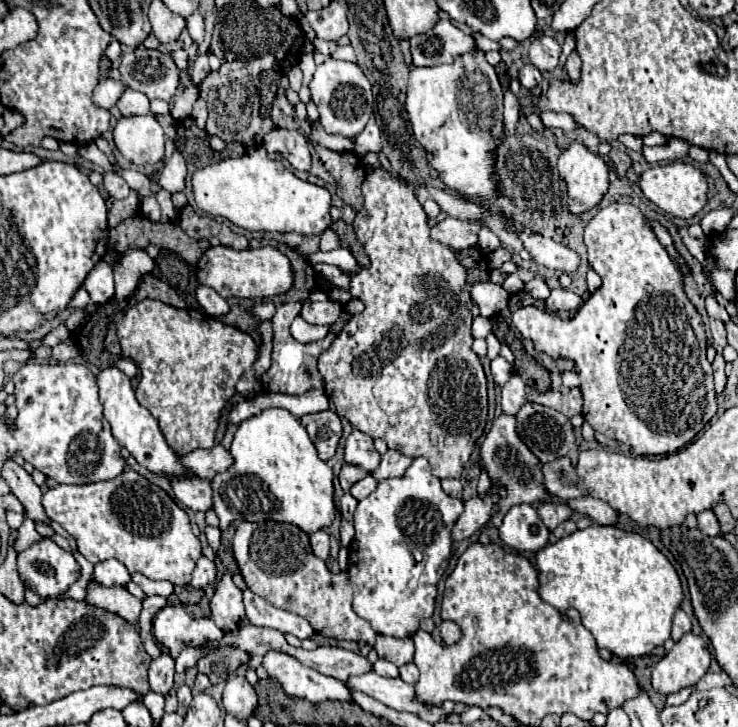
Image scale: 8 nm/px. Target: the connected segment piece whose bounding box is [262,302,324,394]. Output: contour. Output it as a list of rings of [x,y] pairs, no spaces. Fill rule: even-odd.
[[[286,302],[282,304],[274,318],[272,318],[272,330],[274,330],[274,348],[272,348],[272,364],[270,370],[262,376],[262,386],[266,392],[286,392],[286,394],[304,394],[310,388],[322,388],[322,376],[316,368],[316,360],[318,356],[324,352],[318,342],[310,342],[310,344],[300,344],[294,342],[292,334],[290,334],[290,322],[300,314],[300,302]]]

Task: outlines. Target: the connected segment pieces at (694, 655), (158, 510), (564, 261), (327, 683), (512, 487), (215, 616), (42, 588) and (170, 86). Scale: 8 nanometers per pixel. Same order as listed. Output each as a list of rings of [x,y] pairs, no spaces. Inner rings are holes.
[[[684,634],[674,648],[654,666],[652,686],[662,694],[694,686],[710,668],[710,652],[702,636]]]
[[[126,468],[118,478],[108,482],[82,484],[82,486],[58,484],[56,488],[48,488],[42,496],[42,506],[50,520],[58,522],[70,536],[74,536],[78,552],[92,564],[116,558],[130,570],[130,574],[140,572],[152,580],[168,580],[174,586],[176,584],[182,586],[190,582],[194,564],[202,554],[200,540],[192,534],[186,512],[178,508],[176,502],[162,488],[148,482],[132,468]]]
[[[520,234],[526,250],[530,250],[532,254],[532,260],[536,264],[544,264],[546,268],[552,268],[552,270],[560,270],[560,272],[566,272],[566,274],[572,274],[578,270],[580,266],[580,256],[570,250],[568,246],[564,244],[556,244],[554,240],[550,238],[542,238],[540,234]]]
[[[270,650],[264,656],[264,668],[268,676],[276,678],[290,696],[306,698],[314,704],[326,700],[342,700],[342,702],[352,700],[344,682],[318,674],[316,670],[310,670],[290,654]]]
[[[500,414],[494,424],[492,424],[492,430],[488,432],[484,444],[482,444],[482,468],[488,470],[490,474],[490,480],[492,484],[500,484],[504,490],[502,490],[502,500],[498,502],[496,506],[496,514],[492,516],[492,520],[488,522],[488,526],[500,526],[504,514],[510,510],[510,506],[514,504],[522,504],[522,502],[528,502],[528,504],[534,504],[534,502],[562,502],[558,498],[552,498],[548,496],[544,484],[542,484],[542,472],[540,472],[540,462],[538,458],[526,448],[526,444],[518,438],[516,434],[516,418],[510,416],[510,414]]]
[[[224,574],[224,578],[220,580],[216,594],[210,600],[210,608],[212,608],[212,620],[222,632],[232,632],[240,628],[242,620],[246,618],[242,604],[242,590],[234,586],[230,574]]]
[[[42,538],[34,542],[30,548],[18,552],[18,574],[26,588],[34,590],[42,600],[50,600],[66,594],[68,588],[80,578],[80,564],[68,550],[60,548],[54,540]]]
[[[138,46],[134,52],[122,56],[120,74],[128,88],[146,94],[150,100],[170,100],[180,78],[180,70],[176,68],[170,54],[148,50],[144,46]]]

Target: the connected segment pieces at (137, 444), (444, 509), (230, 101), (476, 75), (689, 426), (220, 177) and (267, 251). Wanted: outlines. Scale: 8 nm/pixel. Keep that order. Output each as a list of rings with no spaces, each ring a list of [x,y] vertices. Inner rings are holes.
[[[108,366],[100,370],[96,380],[100,388],[100,402],[104,406],[104,418],[110,422],[112,434],[120,442],[120,446],[126,446],[128,452],[136,458],[136,462],[146,466],[150,472],[164,474],[164,476],[172,476],[172,474],[188,476],[190,472],[178,462],[176,454],[166,444],[154,416],[144,406],[138,404],[130,378],[124,372],[120,372],[116,366]]]
[[[414,458],[400,478],[382,480],[370,496],[358,502],[354,512],[356,534],[348,548],[348,576],[354,588],[352,608],[360,618],[372,624],[376,634],[406,638],[418,630],[422,618],[432,616],[438,582],[452,552],[452,528],[462,510],[462,500],[448,496],[440,488],[440,478],[434,478],[426,458]],[[402,544],[426,556],[426,574],[418,578],[414,588],[410,588],[410,580],[414,580],[410,572],[412,560],[408,552],[400,552]]]
[[[260,56],[252,60],[234,60],[224,62],[220,70],[210,72],[206,80],[200,84],[200,98],[208,102],[208,134],[222,138],[224,142],[240,142],[244,146],[256,146],[262,142],[264,134],[274,128],[270,118],[262,118],[260,114],[260,90],[256,78],[260,76],[262,62],[270,60],[270,56]]]
[[[480,48],[470,50],[470,54],[462,54],[462,58],[456,58],[452,64],[412,68],[408,80],[408,94],[406,94],[406,110],[410,112],[412,132],[414,138],[430,154],[432,166],[440,172],[446,186],[468,196],[486,196],[486,198],[498,196],[492,150],[500,144],[500,136],[504,130],[502,96],[504,92],[496,78],[494,66],[488,64]]]
[[[610,204],[606,208],[602,208],[586,226],[584,230],[584,242],[588,246],[588,262],[590,266],[602,276],[602,286],[586,300],[586,304],[580,306],[580,310],[570,318],[570,320],[562,320],[558,314],[548,312],[548,310],[540,310],[536,306],[524,306],[520,310],[516,310],[512,314],[512,322],[516,326],[516,330],[524,336],[530,338],[534,342],[534,348],[542,354],[548,354],[550,358],[558,360],[558,358],[570,358],[576,364],[576,370],[582,378],[582,396],[584,396],[584,418],[590,422],[590,426],[608,436],[614,438],[622,444],[632,446],[634,454],[640,456],[658,456],[658,454],[670,454],[680,450],[682,446],[686,446],[688,442],[694,440],[694,436],[710,422],[710,418],[716,414],[716,394],[714,394],[714,376],[712,376],[712,368],[710,362],[706,360],[706,352],[700,352],[694,344],[694,328],[692,328],[692,318],[694,318],[694,306],[690,304],[690,300],[684,294],[682,288],[682,274],[678,270],[678,264],[666,254],[666,248],[658,242],[654,230],[650,230],[650,224],[646,220],[646,216],[640,212],[638,206],[634,204]]]
[[[260,146],[246,156],[218,160],[192,174],[192,194],[198,210],[228,218],[234,226],[256,232],[298,232],[302,236],[322,234],[330,224],[330,192],[296,178],[280,160],[268,158]]]
[[[214,246],[204,252],[200,262],[196,265],[197,279],[202,286],[214,288],[224,298],[238,296],[238,298],[270,298],[286,294],[293,285],[293,273],[288,257],[272,246],[262,248],[246,248],[234,250],[228,246]],[[272,258],[272,262],[268,262]]]

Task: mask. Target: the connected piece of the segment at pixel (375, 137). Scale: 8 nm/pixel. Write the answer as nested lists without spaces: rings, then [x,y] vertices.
[[[372,116],[370,122],[366,124],[366,128],[356,136],[356,150],[354,150],[354,154],[364,156],[366,152],[378,152],[378,154],[380,154],[382,168],[390,170],[388,160],[386,160],[384,154],[380,152],[380,130],[378,130],[378,124],[376,124],[376,118],[374,118],[374,116]]]

